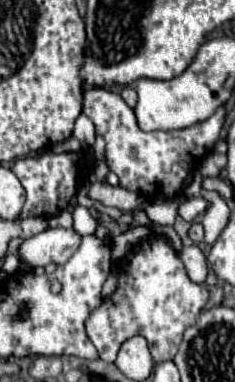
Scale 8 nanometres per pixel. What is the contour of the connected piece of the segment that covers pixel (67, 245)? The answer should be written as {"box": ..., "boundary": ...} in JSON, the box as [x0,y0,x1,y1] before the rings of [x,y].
{"box":[20,229,80,267],"boundary":[[[46,229],[20,245],[20,259],[32,267],[44,267],[48,263],[66,263],[80,245],[80,235],[74,229]]]}

